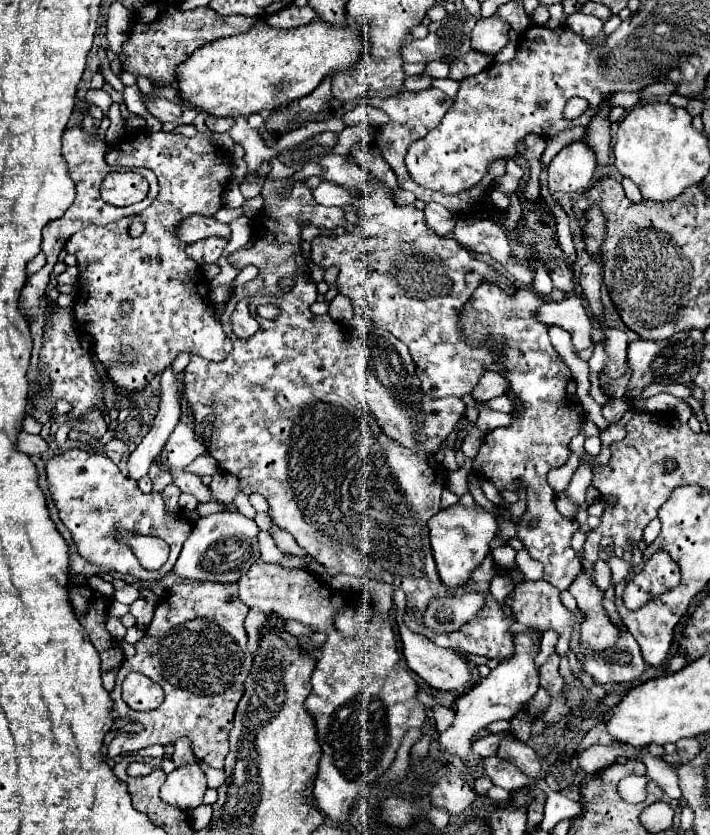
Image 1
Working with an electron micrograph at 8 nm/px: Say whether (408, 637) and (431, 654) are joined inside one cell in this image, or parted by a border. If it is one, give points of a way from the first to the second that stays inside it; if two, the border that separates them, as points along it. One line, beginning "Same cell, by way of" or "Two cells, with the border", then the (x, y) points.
Same cell, by way of (420, 649)

